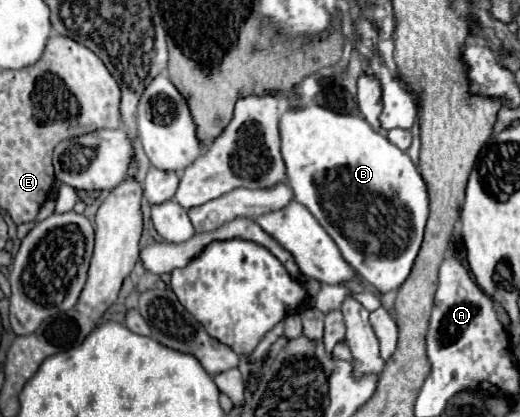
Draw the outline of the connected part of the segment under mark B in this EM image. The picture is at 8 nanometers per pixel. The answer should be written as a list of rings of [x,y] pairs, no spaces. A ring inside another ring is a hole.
[[[319,105],[287,109],[281,117],[279,131],[281,153],[287,165],[287,185],[293,189],[295,199],[311,211],[337,243],[343,259],[365,283],[379,293],[397,291],[413,269],[427,223],[427,187],[409,155],[389,143],[383,133],[373,131],[365,119],[339,115]]]

